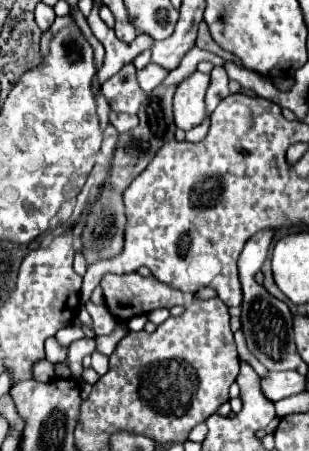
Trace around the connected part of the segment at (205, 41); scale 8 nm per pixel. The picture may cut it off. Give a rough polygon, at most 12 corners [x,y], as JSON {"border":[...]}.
{"border":[[205,22],[199,26],[195,46],[209,50],[225,60],[235,60],[229,52],[213,42]]}

